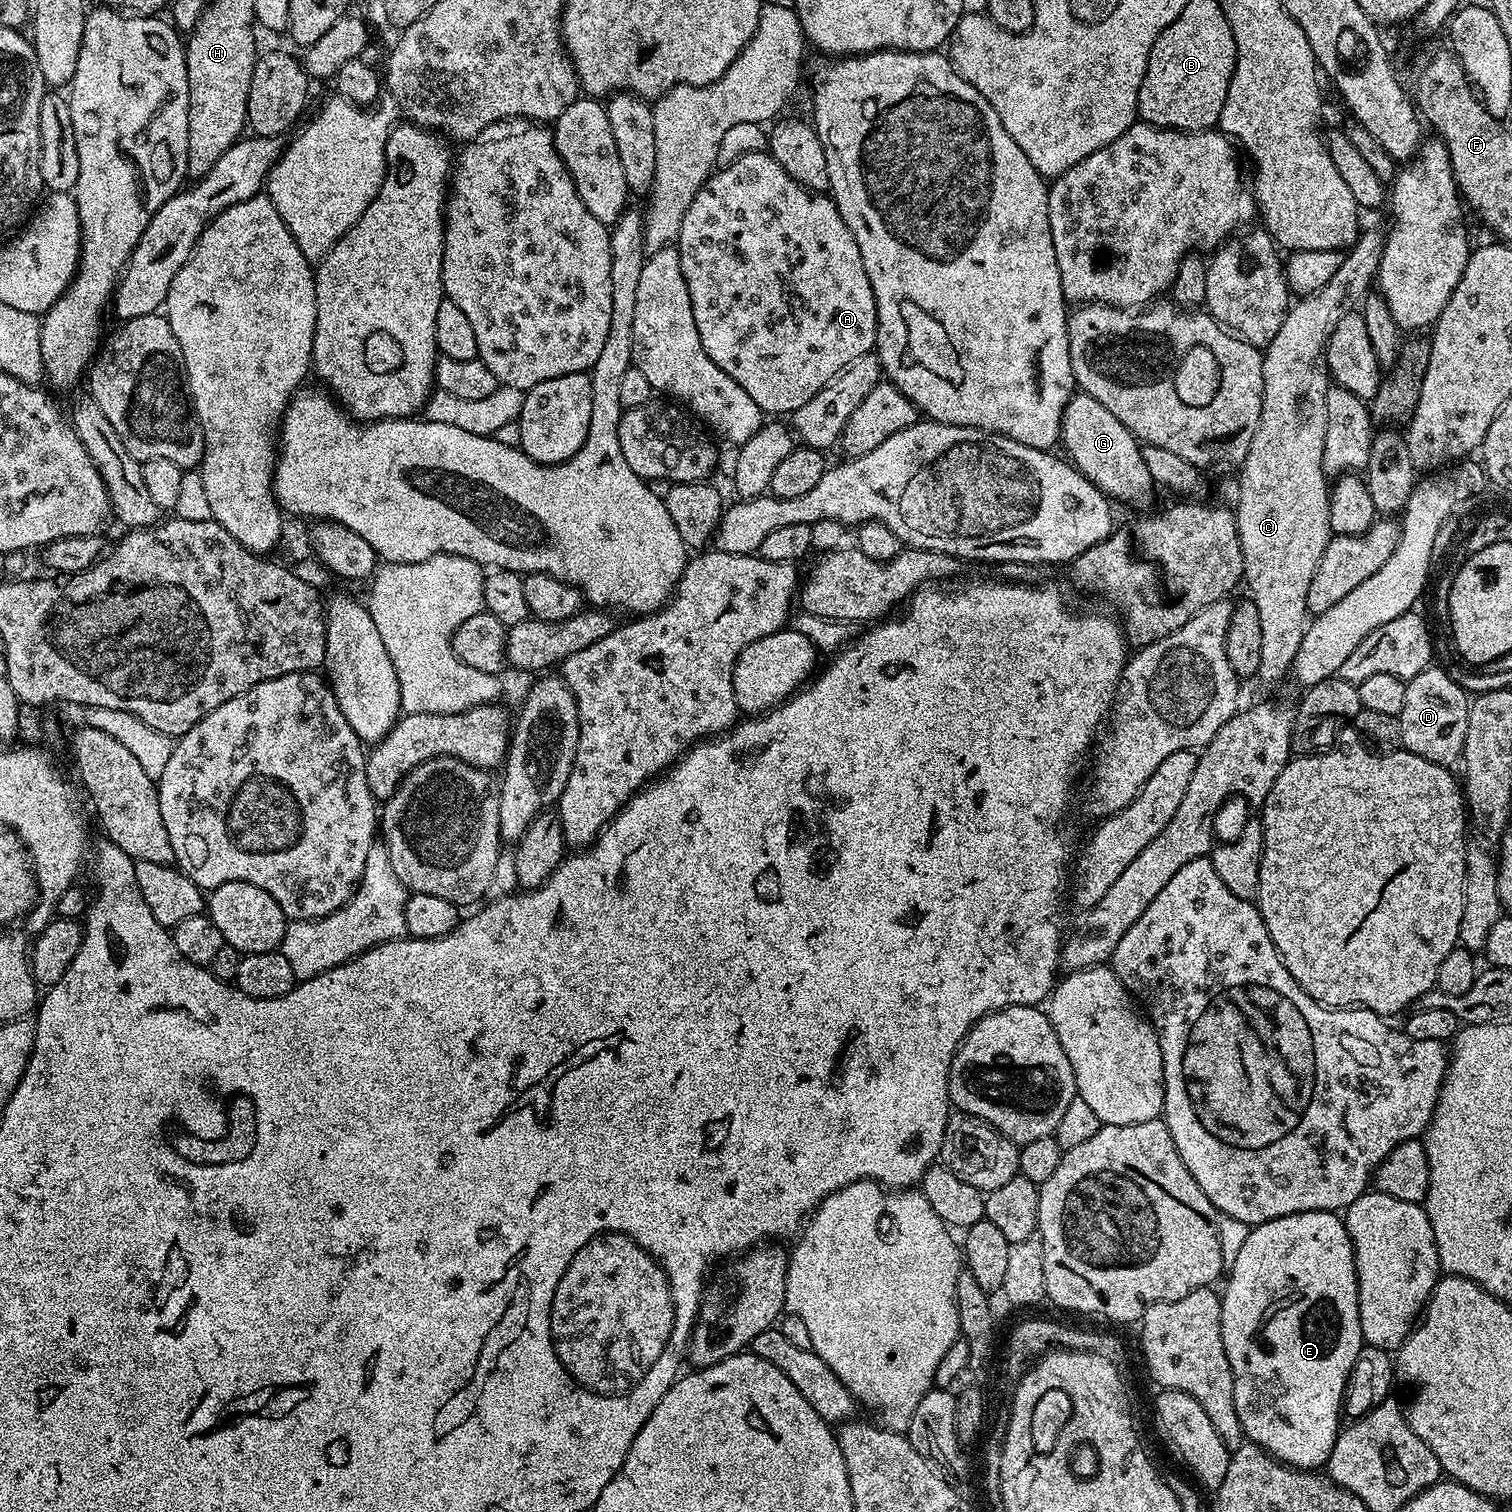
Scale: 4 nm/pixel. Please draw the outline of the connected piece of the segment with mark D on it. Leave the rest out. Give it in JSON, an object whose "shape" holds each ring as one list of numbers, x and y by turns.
{"shape":[[1436,667,1423,668,1406,683,1406,703,1402,705,1402,714,1398,717,1402,748,1418,754,1418,758,1426,758,1426,762,1452,766,1464,755,1470,696,1460,689,1454,677,1447,676]]}

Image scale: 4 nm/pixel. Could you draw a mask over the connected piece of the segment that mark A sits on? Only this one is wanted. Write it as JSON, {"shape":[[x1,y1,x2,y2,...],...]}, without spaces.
{"shape":[[768,152,746,154,746,158,738,158,738,162,713,171,698,194,694,194,694,202,690,202,690,210,686,210,686,218,682,218,678,247,682,274,690,290,694,326,698,326,698,338,702,338,702,350,710,354,718,370,730,374,730,378,734,378,734,382,738,382,738,386,742,386,742,390,746,390,746,394,758,402,761,412,793,414,855,360,875,349,878,310,874,302,874,290,870,290,870,278,866,278,866,266,862,266,862,254,858,254,858,242,854,242,854,234,850,234,846,222,842,222,842,214,838,214,831,195,809,192,794,182,794,178,790,178,790,174,786,174,786,170,782,170,782,166,778,166,776,159]]}

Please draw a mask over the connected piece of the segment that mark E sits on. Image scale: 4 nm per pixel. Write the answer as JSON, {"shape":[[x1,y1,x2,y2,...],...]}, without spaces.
{"shape":[[1299,1212,1255,1225,1249,1231,1238,1259,1228,1272,1226,1294,1220,1302,1220,1329,1222,1346,1226,1350,1226,1358,1230,1362,1230,1370,1234,1378,1234,1410,1238,1410,1238,1422,1242,1422,1245,1437,1251,1443,1265,1448,1281,1464,1305,1470,1323,1469,1328,1463,1330,1454,1334,1450,1334,1442,1342,1428,1340,1420,1342,1421,1342,1405,1346,1399,1348,1375,1354,1366,1354,1358,1358,1358,1358,1350,1365,1347,1362,1326,1358,1318,1356,1259,1352,1249,1352,1239,1343,1219,1336,1212]]}

